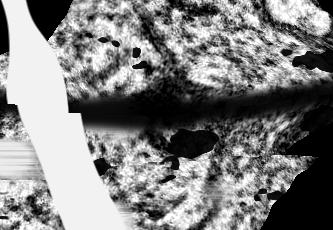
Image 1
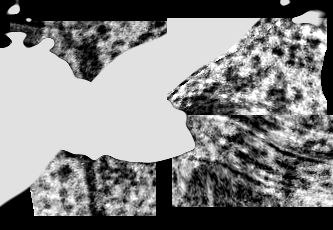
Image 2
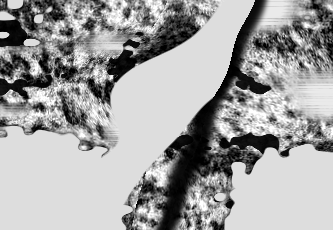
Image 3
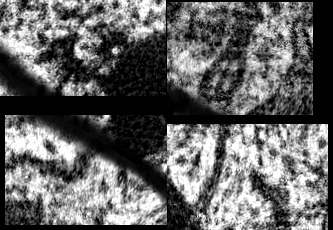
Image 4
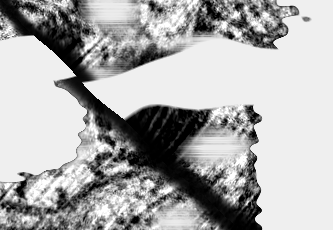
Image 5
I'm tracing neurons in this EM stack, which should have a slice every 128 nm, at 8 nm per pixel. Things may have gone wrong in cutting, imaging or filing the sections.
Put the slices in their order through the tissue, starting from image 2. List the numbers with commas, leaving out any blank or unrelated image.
2, 5, 4, 1, 3

